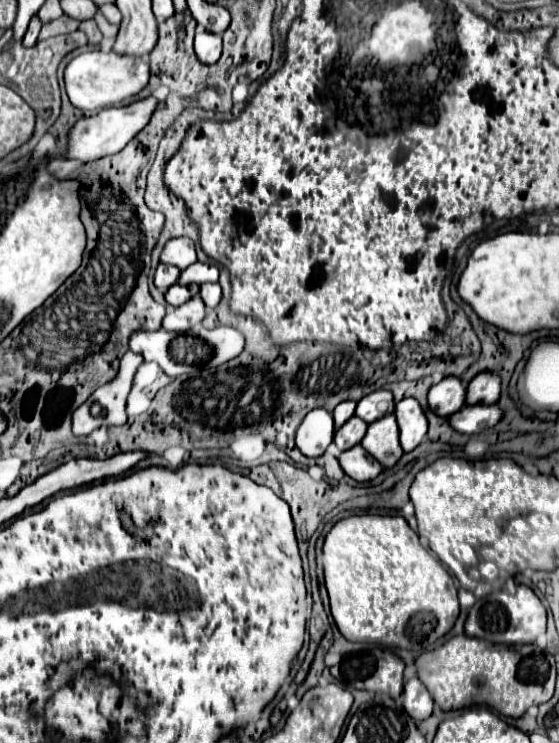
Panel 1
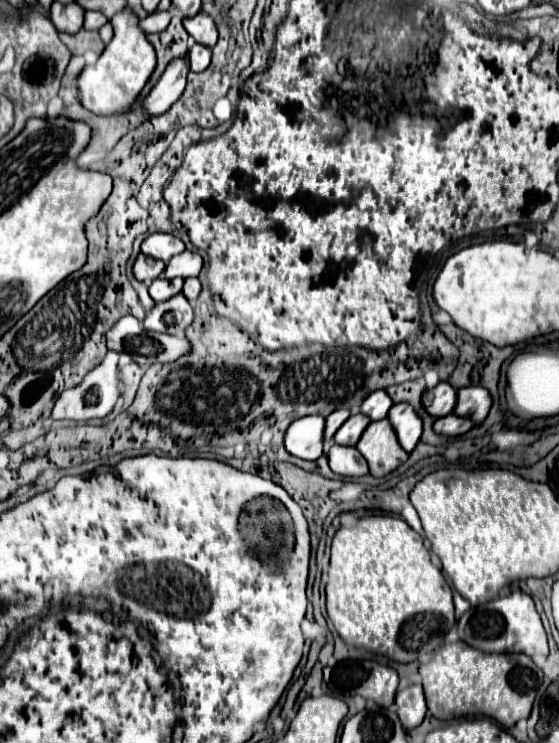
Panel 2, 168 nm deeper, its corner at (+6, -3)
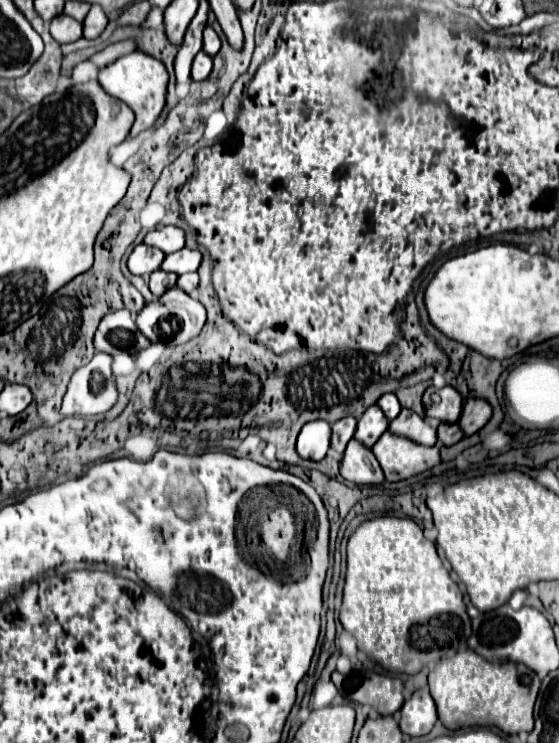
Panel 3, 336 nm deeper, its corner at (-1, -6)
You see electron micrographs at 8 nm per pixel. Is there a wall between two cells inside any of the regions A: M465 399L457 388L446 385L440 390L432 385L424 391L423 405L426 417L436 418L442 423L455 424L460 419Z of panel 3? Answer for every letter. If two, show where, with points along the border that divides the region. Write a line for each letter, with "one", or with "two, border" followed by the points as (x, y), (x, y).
A: one

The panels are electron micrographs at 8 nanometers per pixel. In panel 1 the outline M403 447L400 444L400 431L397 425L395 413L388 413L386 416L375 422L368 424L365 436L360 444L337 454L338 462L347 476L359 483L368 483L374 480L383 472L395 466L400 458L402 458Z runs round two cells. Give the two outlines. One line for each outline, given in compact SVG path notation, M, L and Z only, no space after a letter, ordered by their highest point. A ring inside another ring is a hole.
M388 413L383 418L368 424L360 446L378 460L384 469L395 466L404 455L395 413Z
M360 444L337 454L337 457L343 472L359 483L374 480L384 470L382 464L371 457Z

